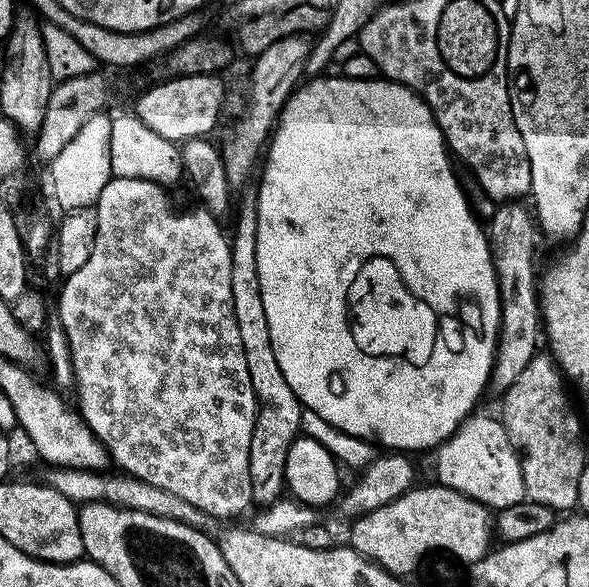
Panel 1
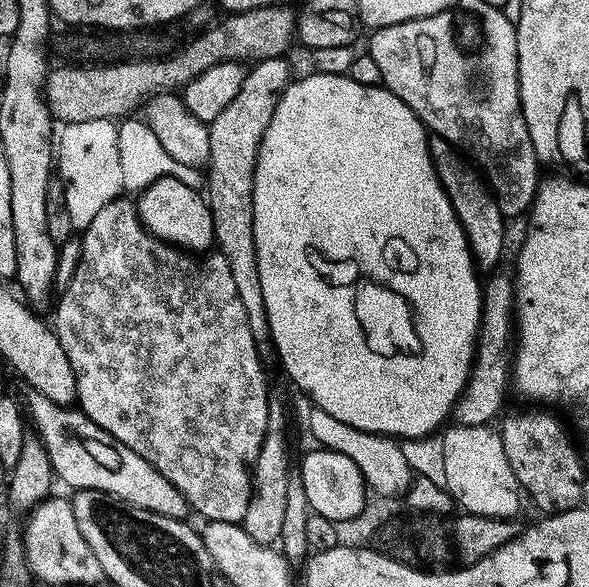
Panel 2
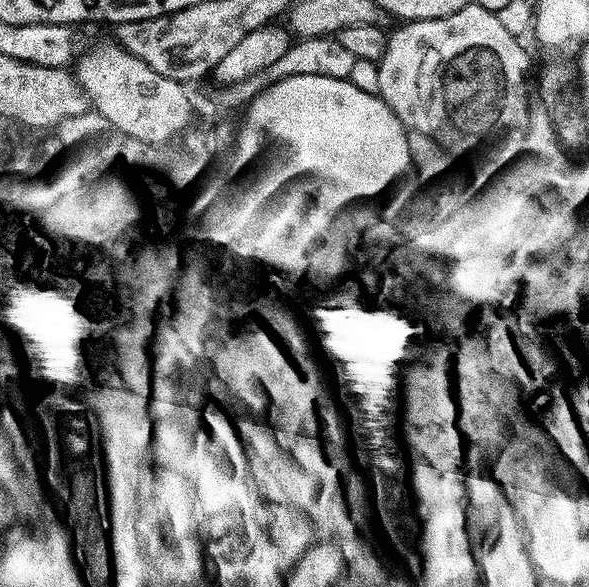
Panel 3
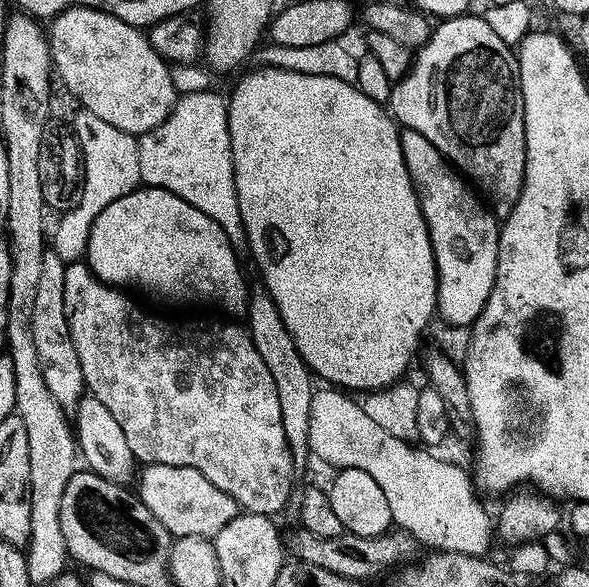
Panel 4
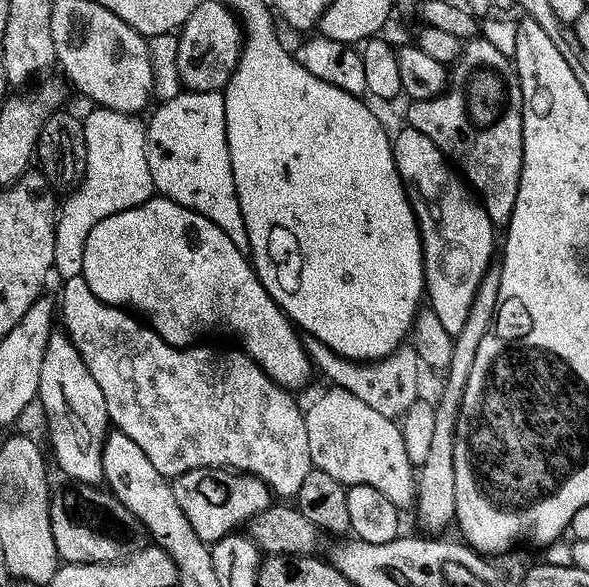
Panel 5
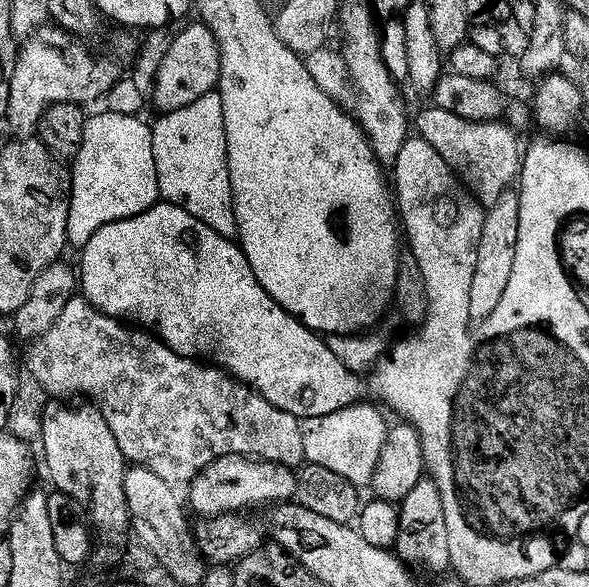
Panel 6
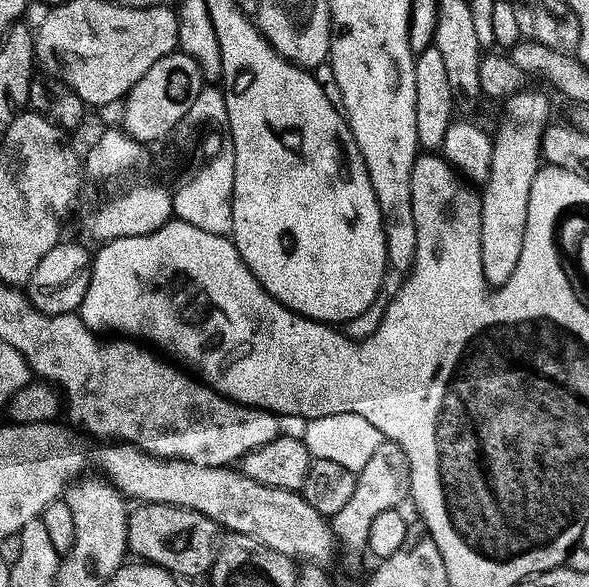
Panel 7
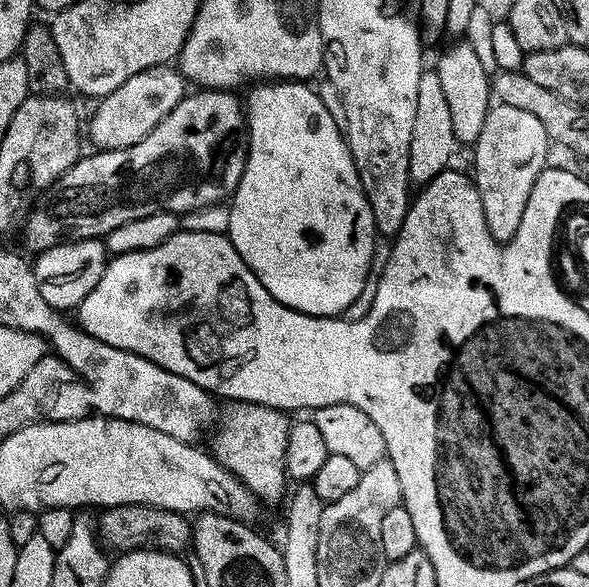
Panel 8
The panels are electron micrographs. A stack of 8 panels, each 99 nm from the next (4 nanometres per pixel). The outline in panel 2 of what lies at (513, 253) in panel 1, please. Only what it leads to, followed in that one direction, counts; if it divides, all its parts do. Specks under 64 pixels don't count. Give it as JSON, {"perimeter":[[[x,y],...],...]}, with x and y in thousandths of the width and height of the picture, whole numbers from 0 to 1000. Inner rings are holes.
{"perimeter":[[[868,462],[834,465],[830,477],[818,484],[815,506],[815,566],[810,572],[810,598],[796,635],[793,658],[774,681],[769,695],[769,717],[779,724],[827,724],[844,705],[856,685],[859,658],[868,646],[868,618],[873,612],[869,588],[873,583],[873,526],[876,523],[876,486]]]}

